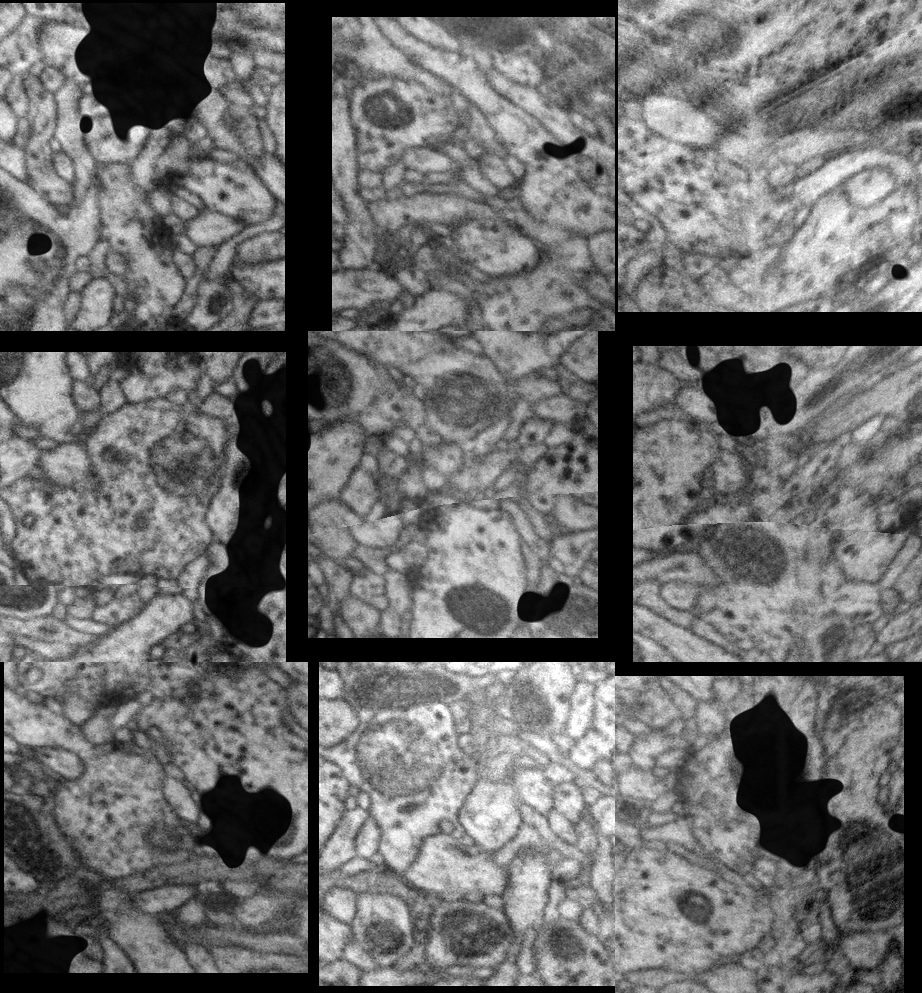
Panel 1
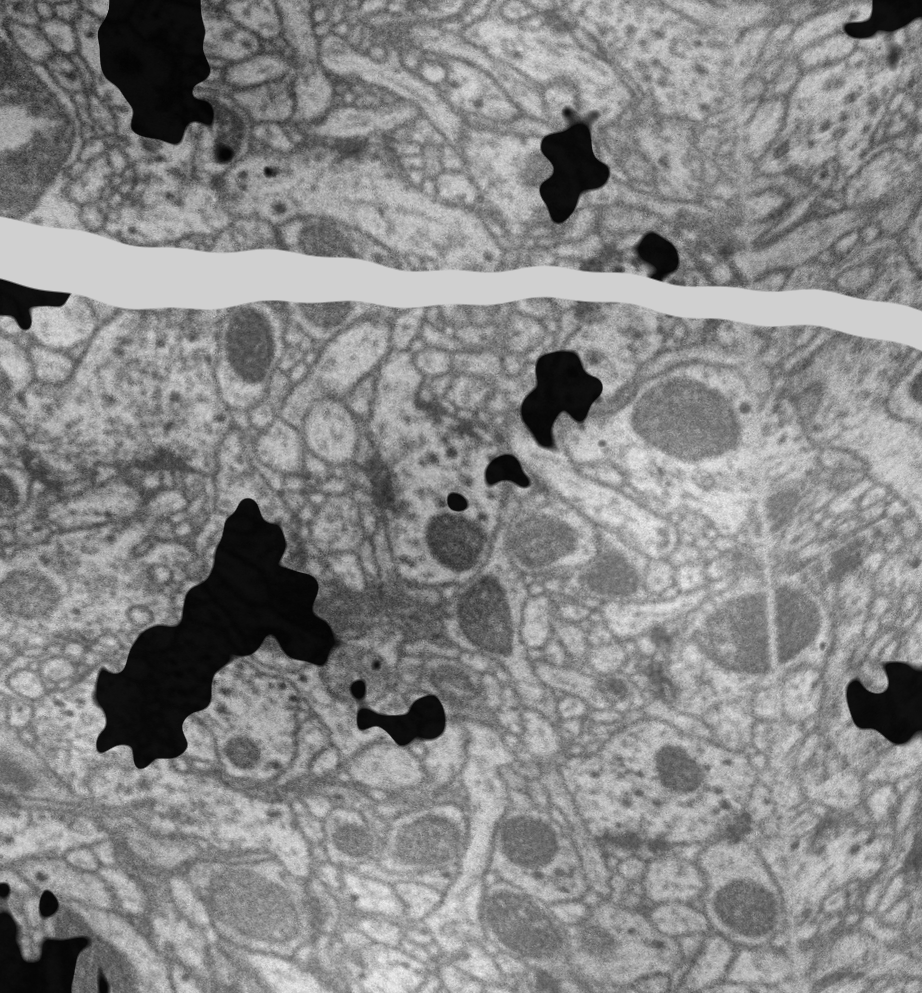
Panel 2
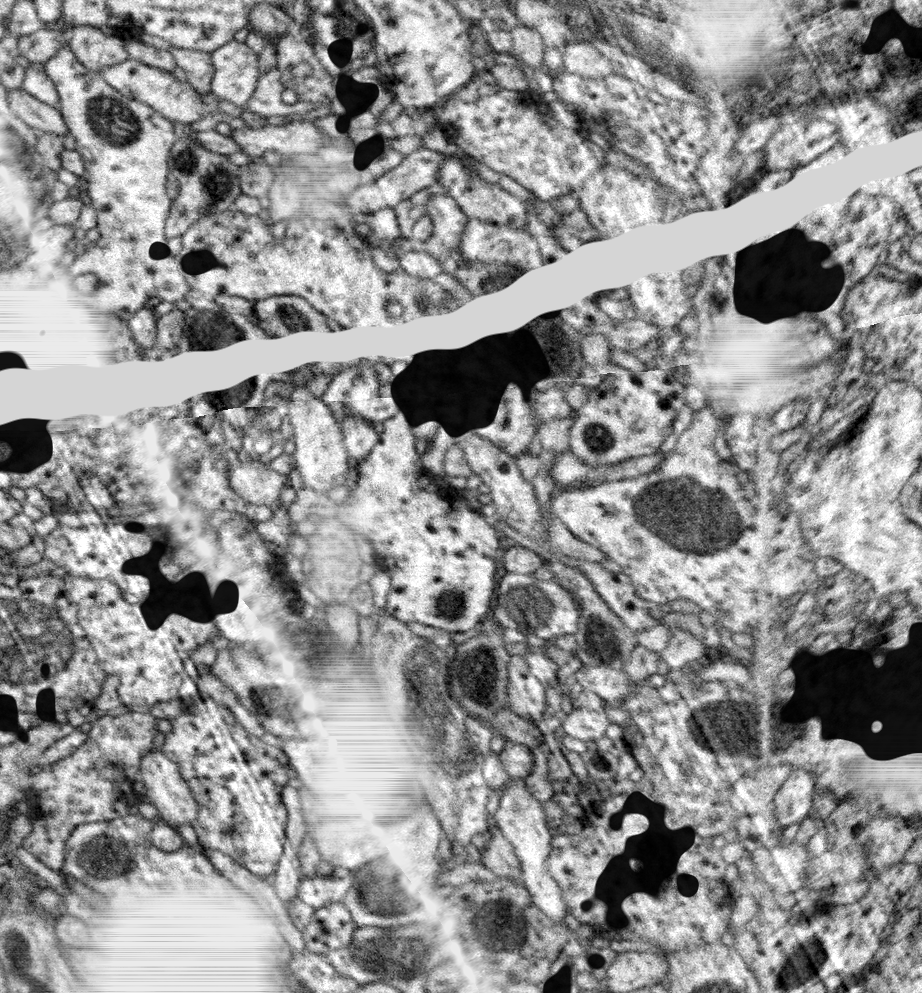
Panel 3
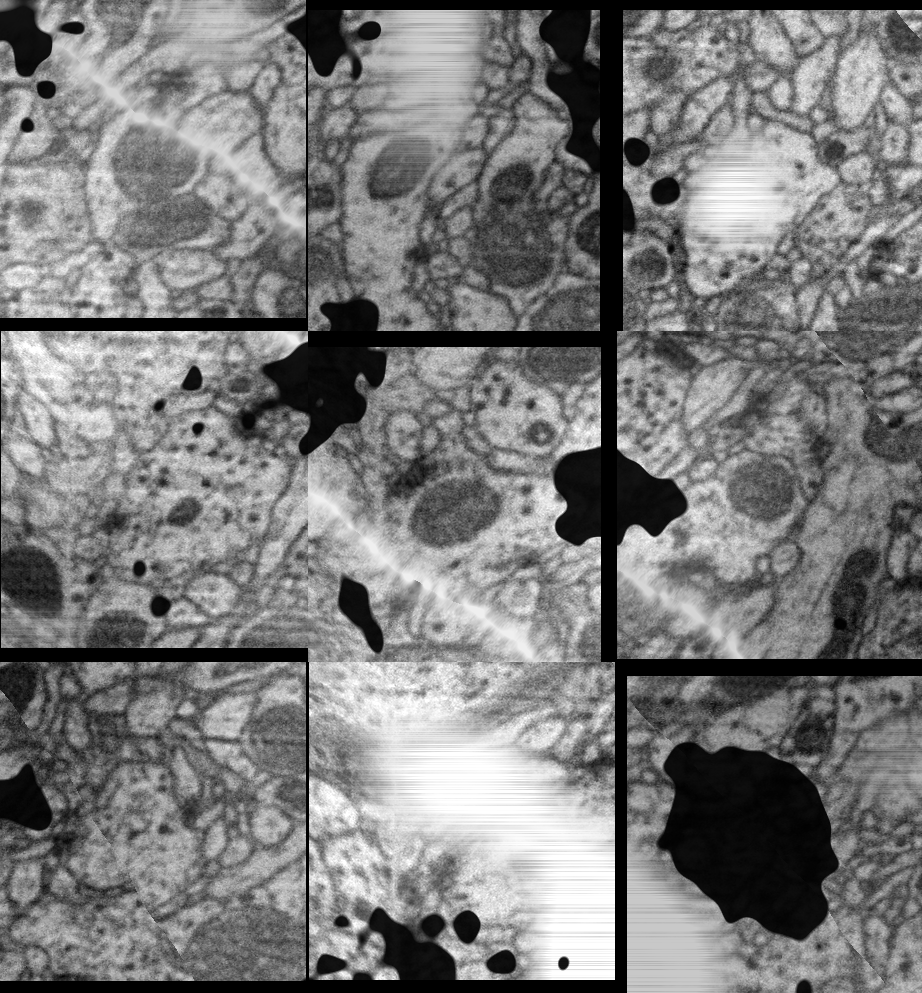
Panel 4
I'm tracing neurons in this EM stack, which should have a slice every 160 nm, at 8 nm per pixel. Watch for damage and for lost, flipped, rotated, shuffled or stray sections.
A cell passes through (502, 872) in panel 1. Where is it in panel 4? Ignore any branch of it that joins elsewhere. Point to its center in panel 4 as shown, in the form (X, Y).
(224, 121)

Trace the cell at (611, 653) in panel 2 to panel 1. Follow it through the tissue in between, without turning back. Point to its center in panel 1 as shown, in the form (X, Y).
(637, 783)

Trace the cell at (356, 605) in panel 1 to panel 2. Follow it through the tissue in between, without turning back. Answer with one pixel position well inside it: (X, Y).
(347, 567)

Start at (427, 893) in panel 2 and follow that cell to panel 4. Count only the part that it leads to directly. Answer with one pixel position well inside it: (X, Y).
(182, 271)

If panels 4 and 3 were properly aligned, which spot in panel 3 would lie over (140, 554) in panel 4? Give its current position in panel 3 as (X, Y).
(695, 932)

